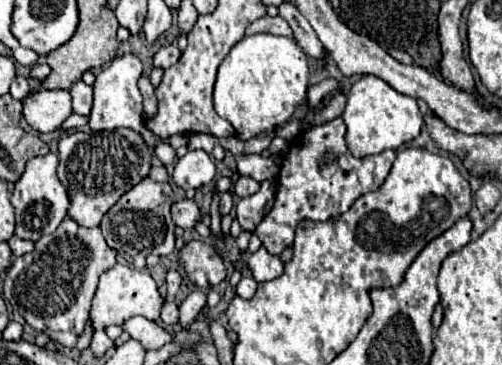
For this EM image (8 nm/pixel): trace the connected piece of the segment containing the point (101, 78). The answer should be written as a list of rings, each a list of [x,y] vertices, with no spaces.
[[[125,54],[121,58],[115,58],[109,62],[109,66],[105,66],[99,74],[97,74],[97,80],[93,84],[93,90],[95,90],[95,100],[93,100],[93,108],[91,108],[91,114],[89,114],[89,128],[99,132],[99,130],[115,130],[115,128],[133,128],[133,130],[139,130],[139,133],[143,136],[147,145],[154,148],[161,143],[168,143],[173,148],[178,149],[181,146],[185,146],[189,141],[189,134],[174,135],[168,138],[160,138],[152,133],[145,127],[143,122],[143,102],[141,102],[141,92],[139,92],[139,78],[141,78],[141,62],[135,54]]]

